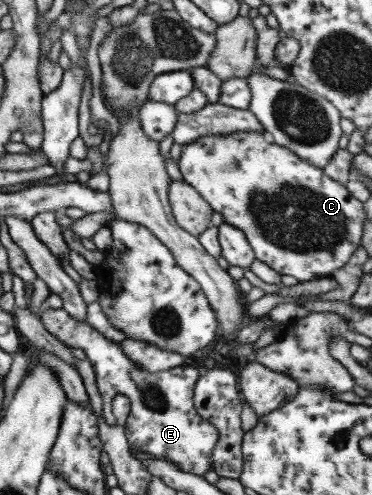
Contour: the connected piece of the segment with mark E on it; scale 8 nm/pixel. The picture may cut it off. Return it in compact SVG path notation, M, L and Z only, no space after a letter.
M43 307L40 320L45 329L67 347L83 349L86 358L93 366L96 385L103 399L104 423L116 427L115 416L111 412L111 403L115 395L125 395L130 399L130 412L123 431L130 449L137 449L145 455L175 463L181 471L203 477L213 463L213 449L219 439L215 425L203 419L193 405L193 389L199 379L199 369L191 362L167 370L149 372L139 368L123 352L121 342L113 342L99 330L90 327L85 321L69 315L65 309Z

